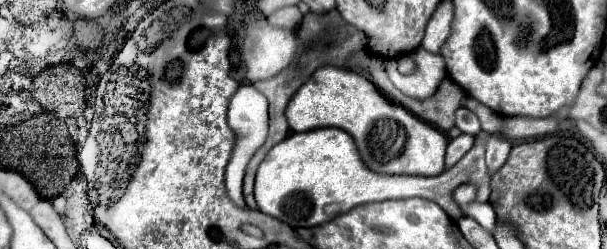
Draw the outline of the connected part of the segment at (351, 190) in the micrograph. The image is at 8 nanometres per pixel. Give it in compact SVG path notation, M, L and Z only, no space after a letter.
M318 128L302 134L290 134L286 140L276 144L256 172L254 196L260 212L274 216L286 222L292 228L310 228L324 222L330 222L342 212L352 210L354 206L382 200L400 200L400 198L426 198L440 204L452 220L462 218L460 208L452 202L452 192L460 184L472 184L478 188L478 202L486 202L490 196L488 172L484 164L488 132L476 136L472 150L456 162L456 166L444 170L436 178L424 176L384 176L368 170L356 150L356 144L350 134L340 128Z

